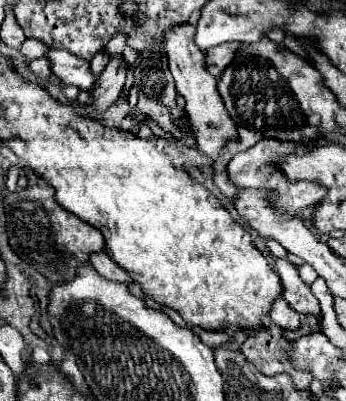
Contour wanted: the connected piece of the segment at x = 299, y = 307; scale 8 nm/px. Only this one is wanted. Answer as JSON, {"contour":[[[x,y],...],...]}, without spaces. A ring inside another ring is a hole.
{"contour":[[[276,260],[276,272],[282,280],[282,286],[284,286],[282,298],[288,302],[288,306],[292,310],[296,310],[298,314],[304,314],[304,316],[312,314],[312,316],[320,318],[320,314],[322,314],[320,304],[314,298],[314,294],[310,292],[310,286],[306,286],[300,280],[298,270],[288,260]]]}

